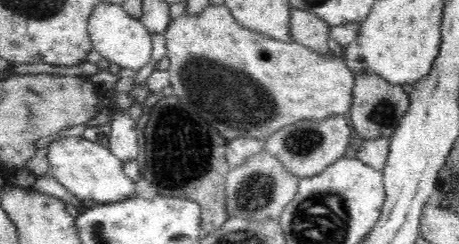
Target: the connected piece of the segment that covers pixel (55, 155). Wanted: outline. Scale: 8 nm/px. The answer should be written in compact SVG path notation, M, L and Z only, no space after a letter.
M62 137L47 147L49 173L63 186L83 201L98 204L118 203L136 195L136 183L124 172L122 161L118 156L100 144L93 143L83 137Z

